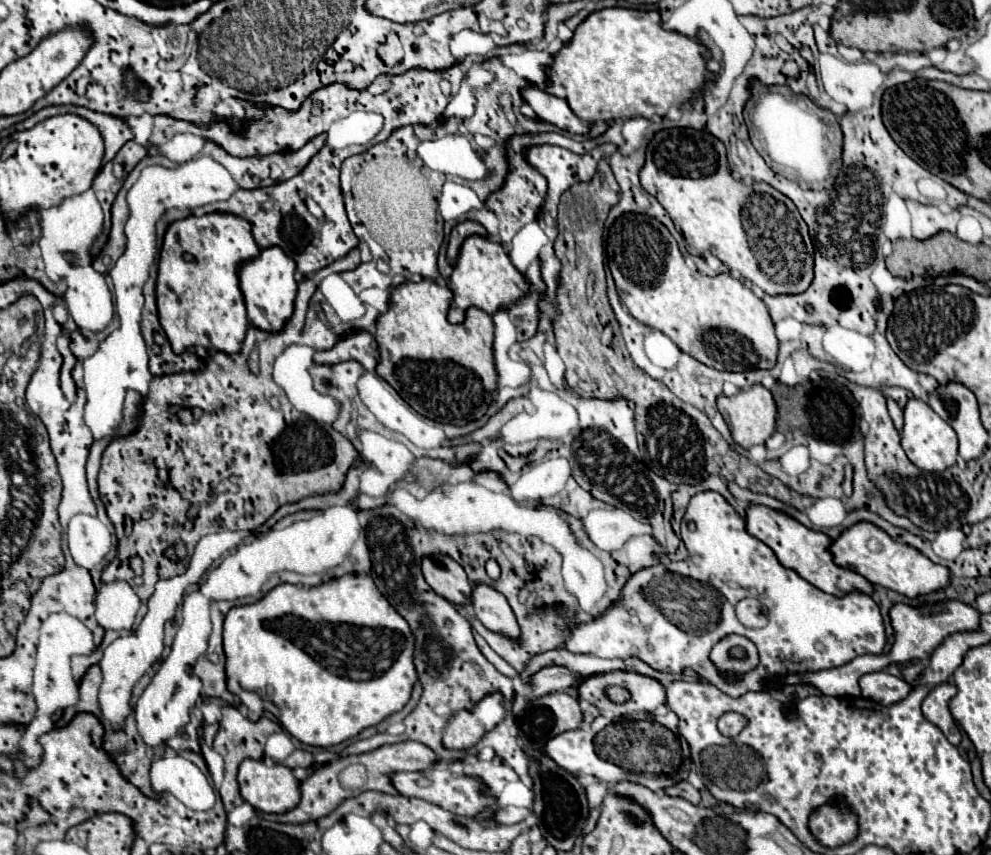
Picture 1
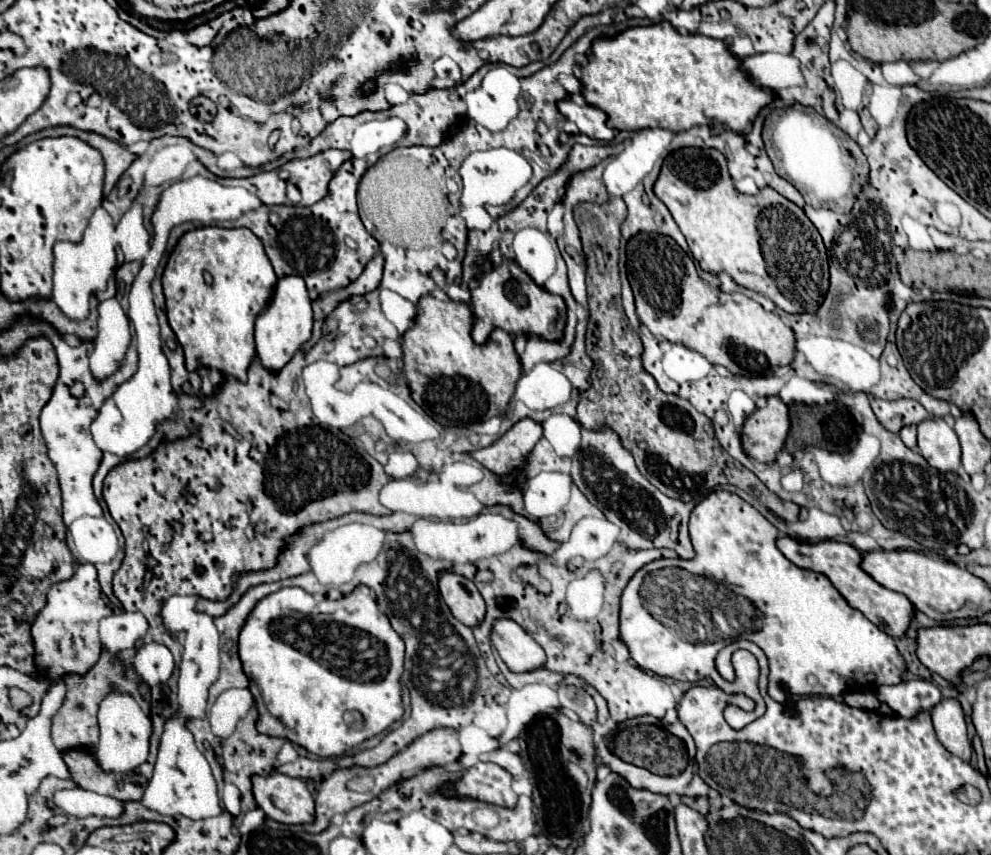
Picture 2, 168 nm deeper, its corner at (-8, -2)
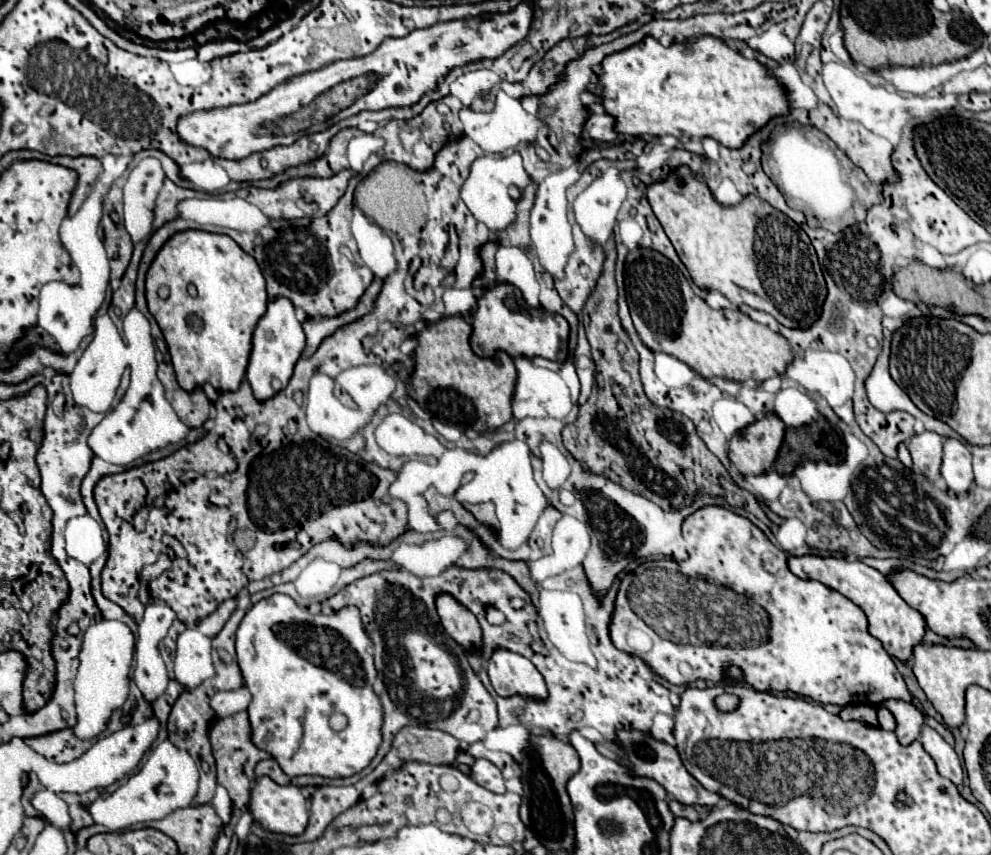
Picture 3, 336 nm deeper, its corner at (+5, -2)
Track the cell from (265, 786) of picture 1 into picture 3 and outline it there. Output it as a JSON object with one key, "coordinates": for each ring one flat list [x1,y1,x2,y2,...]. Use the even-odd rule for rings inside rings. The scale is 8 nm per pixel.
{"coordinates":[[268,776,256,780,250,812,264,830,276,834,300,836,308,824,308,808,300,788,280,786]]}

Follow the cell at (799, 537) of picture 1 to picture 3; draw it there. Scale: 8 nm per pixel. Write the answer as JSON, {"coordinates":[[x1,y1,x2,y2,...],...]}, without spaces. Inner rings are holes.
{"coordinates":[[800,556,800,558,788,558,788,566,790,570,802,578,802,580,818,580,824,586,828,586,830,590,840,592,842,596,846,596,850,602,854,602,856,606,860,606,864,610,864,614,868,616,868,628,870,634,874,638,878,638,884,646,884,650,900,660,900,662,908,662,912,656,912,648,916,644,922,644,924,632,926,632,926,620,924,616,910,608,900,594,894,590,892,582,880,574,878,570,862,564,862,562,848,562,846,558,818,558,818,556]]}

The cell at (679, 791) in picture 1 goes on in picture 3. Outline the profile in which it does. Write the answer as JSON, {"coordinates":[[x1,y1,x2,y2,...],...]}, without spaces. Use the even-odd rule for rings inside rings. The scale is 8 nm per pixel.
{"coordinates":[[670,800,670,810,676,818,688,818,690,822,698,822,698,812,694,810,694,806,686,806,678,800]]}

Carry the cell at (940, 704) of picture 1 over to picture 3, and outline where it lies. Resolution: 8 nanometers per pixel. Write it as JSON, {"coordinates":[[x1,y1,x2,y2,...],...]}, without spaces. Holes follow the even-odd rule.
{"coordinates":[[924,726,922,728,920,744,924,746,924,750,936,762,938,774,944,776,944,778,948,778,956,786,960,786,962,784,962,778,964,778,964,772,962,772,962,766,960,766,960,760,958,760,954,748,950,744,946,744,942,740,942,736,934,728,930,728,930,726]]}

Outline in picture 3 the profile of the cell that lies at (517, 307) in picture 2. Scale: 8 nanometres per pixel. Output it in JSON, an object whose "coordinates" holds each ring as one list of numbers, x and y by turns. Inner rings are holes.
{"coordinates":[[498,284,478,300,478,310,472,314,472,350,482,358,496,356,498,350,504,350,508,356,534,358,542,356,554,362,564,362,568,358,568,334,570,326,562,316,552,316,550,312,538,312,530,308,520,290,512,284]]}

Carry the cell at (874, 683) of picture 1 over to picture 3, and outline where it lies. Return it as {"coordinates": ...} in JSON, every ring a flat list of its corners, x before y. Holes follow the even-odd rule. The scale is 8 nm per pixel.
{"coordinates":[[886,700,880,706,888,708,894,714,894,718,898,722,896,736,902,746,910,746,914,740,918,740,920,730,924,726,924,716,922,716,920,708,916,708,914,704,902,702,902,700]]}

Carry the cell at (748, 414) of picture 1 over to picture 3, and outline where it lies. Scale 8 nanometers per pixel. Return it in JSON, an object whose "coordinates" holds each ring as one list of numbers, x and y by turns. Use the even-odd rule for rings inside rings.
{"coordinates":[[778,416,762,418,730,440,728,460,744,476,758,476,772,470,784,440,784,422]]}

